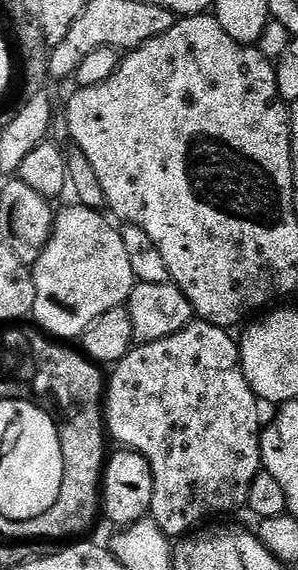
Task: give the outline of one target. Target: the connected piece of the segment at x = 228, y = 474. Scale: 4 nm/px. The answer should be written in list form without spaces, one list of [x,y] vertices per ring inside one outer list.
[[[194,320],[182,332],[174,332],[174,336],[166,336],[166,340],[158,340],[154,344],[145,346],[133,345],[132,351],[121,362],[115,363],[116,387],[112,390],[112,418],[110,414],[110,438],[117,443],[117,447],[125,450],[136,450],[150,464],[150,472],[154,476],[154,496],[152,497],[151,521],[158,524],[158,528],[169,538],[179,540],[195,531],[201,525],[203,518],[211,514],[228,514],[231,510],[243,507],[248,500],[250,484],[254,476],[260,473],[260,422],[261,403],[256,393],[244,375],[240,363],[240,347],[235,337],[231,338],[229,331],[223,326],[215,326],[209,322]]]

